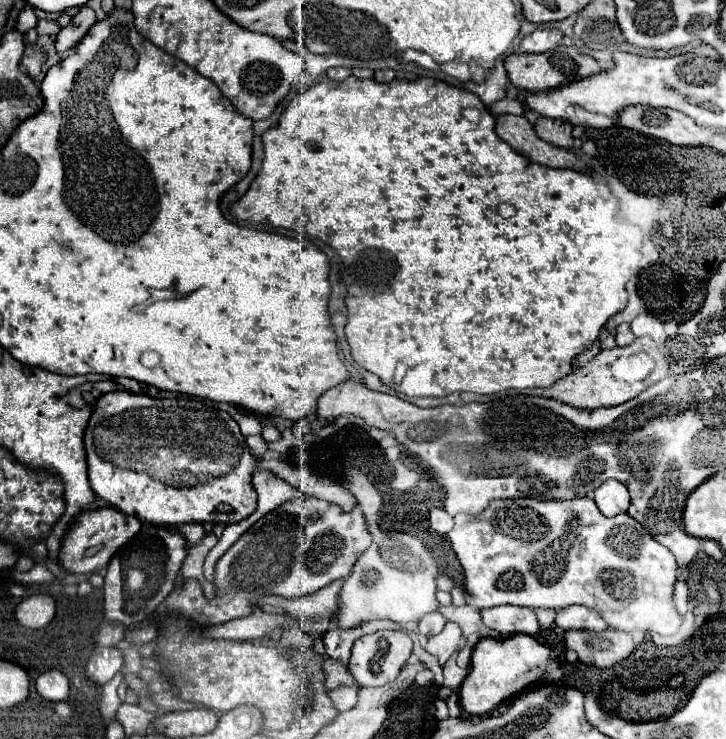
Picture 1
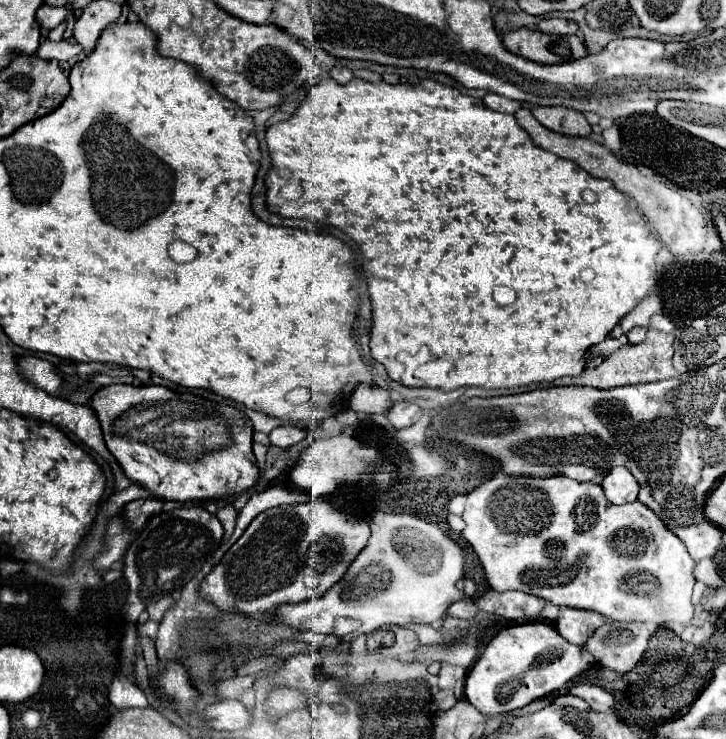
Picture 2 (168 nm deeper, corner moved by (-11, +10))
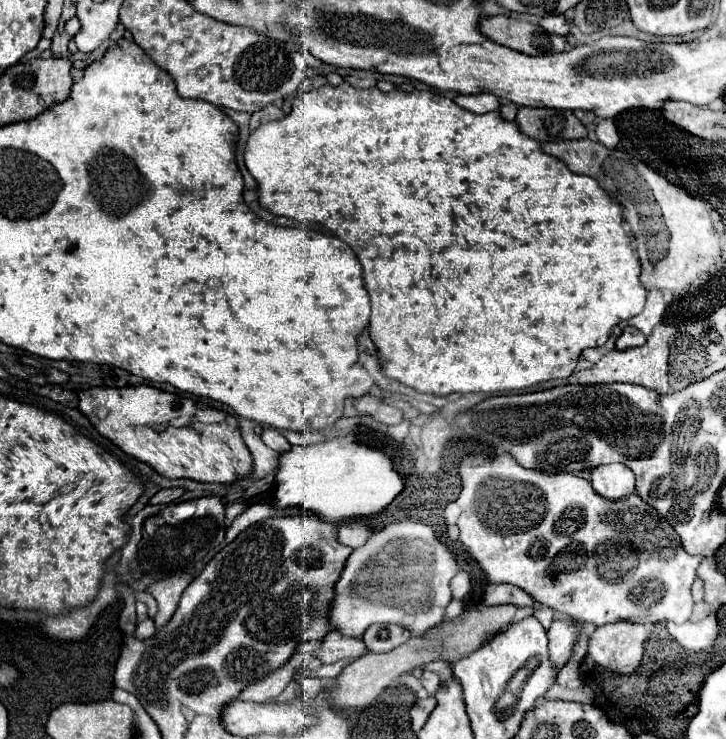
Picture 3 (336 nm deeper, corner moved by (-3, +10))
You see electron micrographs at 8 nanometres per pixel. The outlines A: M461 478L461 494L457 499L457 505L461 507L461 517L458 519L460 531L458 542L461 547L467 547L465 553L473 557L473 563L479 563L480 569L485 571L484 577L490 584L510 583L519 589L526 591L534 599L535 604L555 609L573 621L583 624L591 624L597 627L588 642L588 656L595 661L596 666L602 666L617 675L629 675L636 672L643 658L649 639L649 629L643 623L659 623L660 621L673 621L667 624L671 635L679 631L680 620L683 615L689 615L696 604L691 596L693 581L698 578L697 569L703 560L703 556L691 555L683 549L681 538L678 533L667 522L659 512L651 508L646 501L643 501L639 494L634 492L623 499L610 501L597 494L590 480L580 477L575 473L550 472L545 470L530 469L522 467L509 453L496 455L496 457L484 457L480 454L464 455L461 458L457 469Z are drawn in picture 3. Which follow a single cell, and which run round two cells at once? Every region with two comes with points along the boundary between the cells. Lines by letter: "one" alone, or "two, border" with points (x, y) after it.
A: two, border (640, 624), (619, 620), (597, 627)

